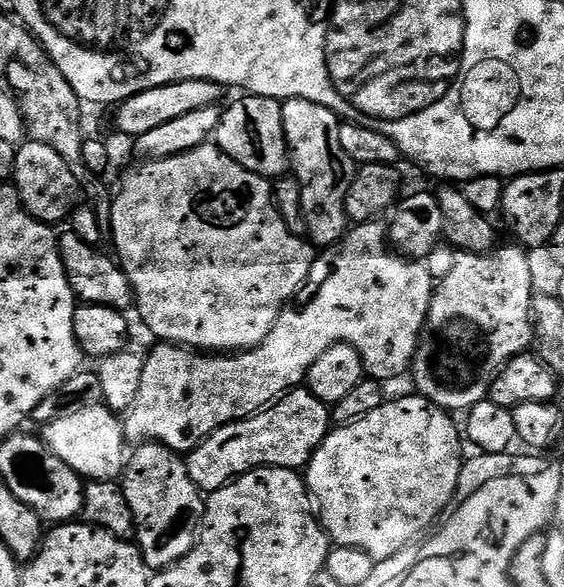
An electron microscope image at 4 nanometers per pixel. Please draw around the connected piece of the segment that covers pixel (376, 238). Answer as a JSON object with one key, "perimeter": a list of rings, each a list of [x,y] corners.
{"perimeter":[[[373,220],[356,224],[342,241],[337,242],[336,245],[324,248],[322,252],[316,256],[315,261],[311,265],[309,275],[307,276],[307,282],[303,284],[303,288],[299,290],[294,302],[283,308],[281,315],[277,319],[277,323],[273,323],[273,331],[269,331],[269,335],[265,335],[265,339],[257,347],[222,355],[212,355],[207,351],[189,349],[185,345],[172,345],[170,343],[156,344],[154,348],[144,356],[143,370],[141,371],[141,391],[137,391],[137,399],[123,421],[124,438],[135,447],[144,443],[154,443],[156,445],[169,447],[180,455],[191,453],[209,436],[210,433],[216,433],[222,425],[228,425],[234,421],[244,421],[245,418],[252,417],[255,413],[262,413],[264,409],[278,401],[284,393],[289,393],[293,389],[300,388],[307,380],[309,367],[313,367],[313,363],[317,363],[319,356],[321,356],[330,345],[353,346],[361,355],[366,376],[380,383],[395,381],[402,373],[406,374],[411,368],[412,361],[415,360],[415,352],[419,346],[419,337],[423,334],[423,325],[427,322],[429,307],[431,306],[433,295],[435,294],[437,282],[431,278],[426,264],[424,264],[422,260],[401,257],[398,253],[392,251],[389,248],[388,226],[386,224],[379,224],[383,223],[380,223],[378,220]]]}

